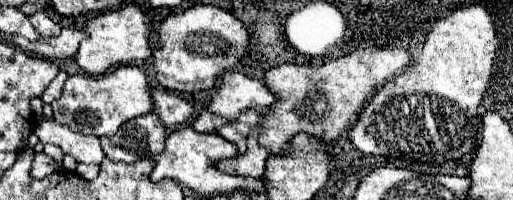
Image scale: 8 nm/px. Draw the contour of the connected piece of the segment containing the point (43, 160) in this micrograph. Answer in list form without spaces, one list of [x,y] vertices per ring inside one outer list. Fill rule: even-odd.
[[[36,153],[30,173],[32,173],[34,179],[44,179],[44,177],[48,177],[48,175],[52,175],[54,171],[60,171],[60,169],[64,169],[64,167],[62,167],[60,163],[56,163],[52,157],[48,157],[48,155],[44,155],[44,153]]]

